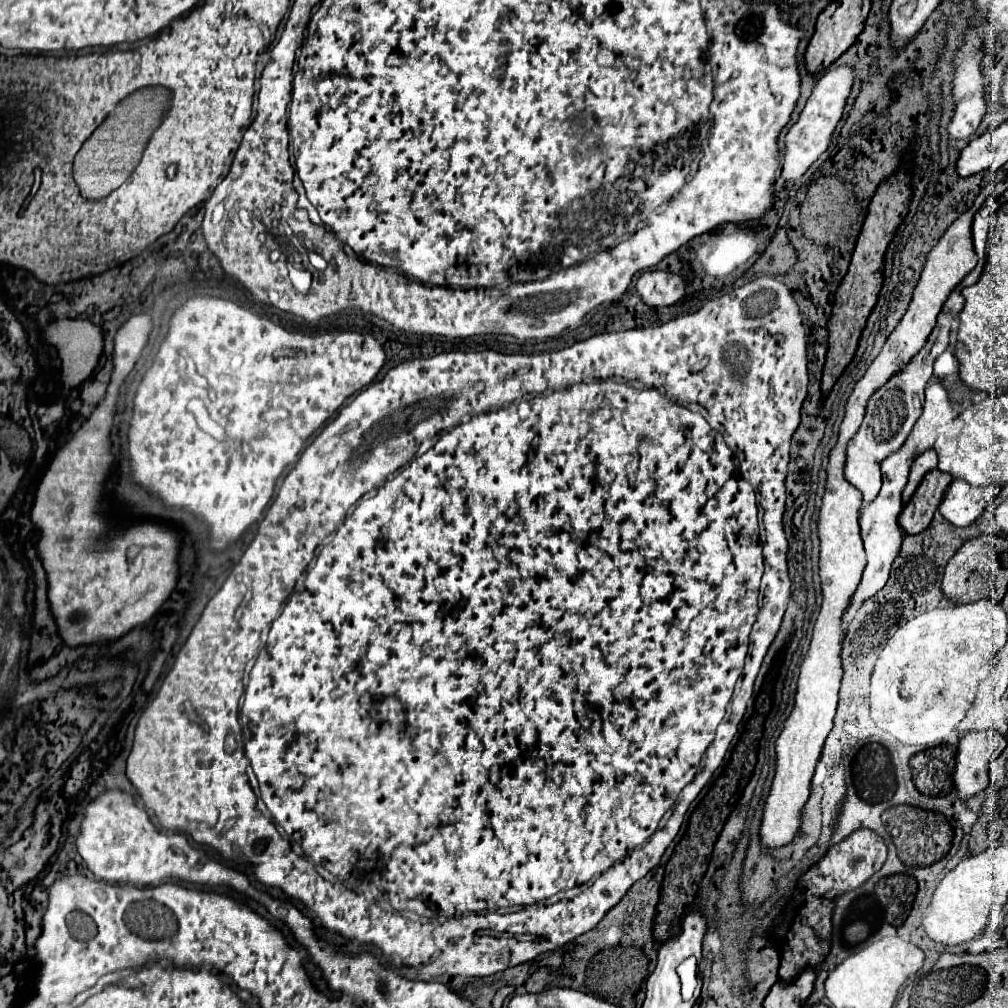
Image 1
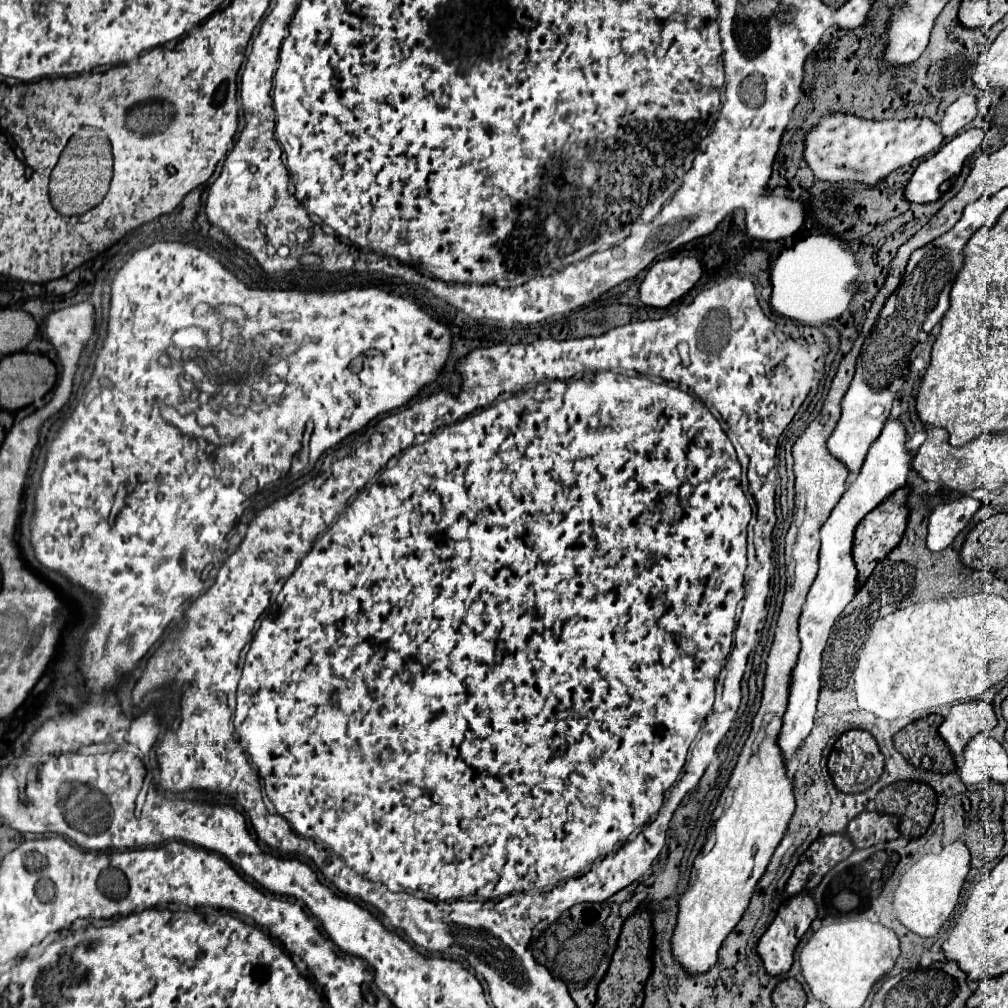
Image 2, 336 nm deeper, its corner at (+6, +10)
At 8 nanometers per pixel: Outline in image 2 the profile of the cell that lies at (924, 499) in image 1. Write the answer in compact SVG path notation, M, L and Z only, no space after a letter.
M908 488L896 490L884 504L880 504L876 510L872 510L856 528L856 536L852 540L852 556L856 560L856 572L860 572L860 582L864 582L874 566L888 556L892 548L898 546L900 538L904 536L904 528L908 522L908 508L906 508L906 498L908 498Z

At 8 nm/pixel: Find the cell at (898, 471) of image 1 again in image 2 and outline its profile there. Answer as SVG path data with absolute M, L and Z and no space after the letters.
M890 420L884 428L878 440L870 446L868 456L864 460L862 470L858 472L858 478L848 486L848 490L842 494L840 502L830 512L828 520L820 528L822 536L822 548L820 548L820 568L818 576L812 582L812 590L808 592L808 598L804 602L800 620L798 620L798 636L800 636L800 654L796 660L796 666L792 668L792 684L790 684L790 696L788 706L782 716L782 728L778 734L778 746L782 750L782 758L788 764L790 758L800 750L802 742L812 730L812 720L816 712L818 692L820 692L820 666L822 666L822 652L826 648L828 636L832 632L832 626L844 606L856 596L856 566L852 560L852 536L858 526L858 522L872 512L880 502L884 502L892 492L906 486L906 476L912 460L912 454L904 448L906 444L906 430L898 420Z

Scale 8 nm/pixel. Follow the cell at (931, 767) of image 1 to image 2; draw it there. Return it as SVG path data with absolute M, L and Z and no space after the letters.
M930 714L914 720L894 736L896 750L918 768L940 774L954 772L956 770L954 754L938 734L940 724L942 724L940 714Z

